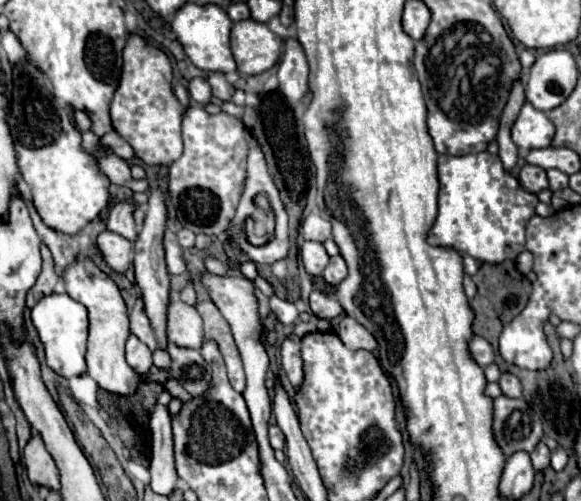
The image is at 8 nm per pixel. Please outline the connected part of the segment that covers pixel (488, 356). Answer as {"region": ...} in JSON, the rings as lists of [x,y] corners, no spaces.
{"region":[[[471,336],[469,340],[469,354],[479,366],[493,364],[493,348],[491,344],[481,336]]]}

